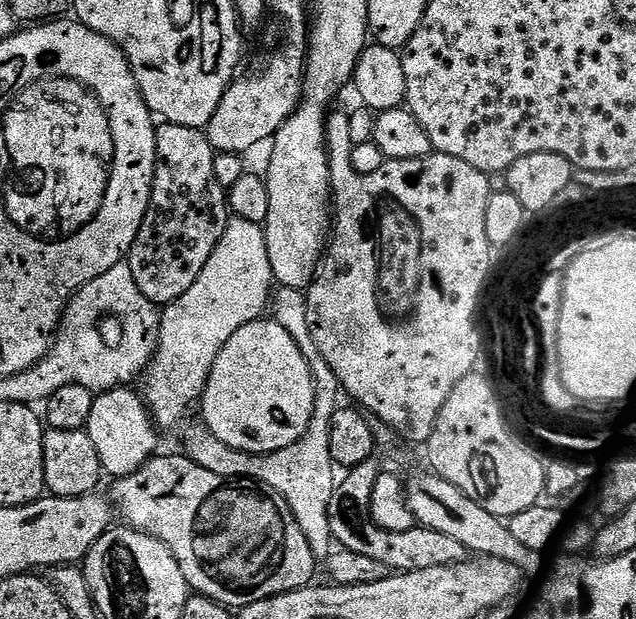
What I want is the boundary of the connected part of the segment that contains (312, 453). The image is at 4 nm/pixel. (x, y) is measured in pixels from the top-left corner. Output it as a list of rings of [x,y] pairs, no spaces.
[[[277,286],[271,295],[271,318],[291,335],[291,340],[299,344],[299,352],[303,352],[303,360],[307,360],[307,368],[311,368],[311,376],[315,384],[315,408],[311,416],[311,424],[295,444],[287,448],[279,448],[279,452],[270,454],[248,454],[242,450],[232,450],[223,440],[219,440],[206,428],[204,421],[190,421],[184,427],[185,447],[183,453],[199,468],[207,468],[207,472],[215,472],[218,476],[232,478],[253,478],[256,482],[267,484],[287,500],[299,528],[303,528],[303,536],[307,536],[307,544],[311,544],[313,557],[324,560],[333,551],[330,521],[327,520],[327,508],[337,483],[336,467],[330,450],[330,424],[334,412],[339,409],[338,398],[341,389],[338,377],[331,371],[327,360],[323,360],[323,352],[319,352],[315,339],[311,336],[311,327],[307,324],[306,291]]]

